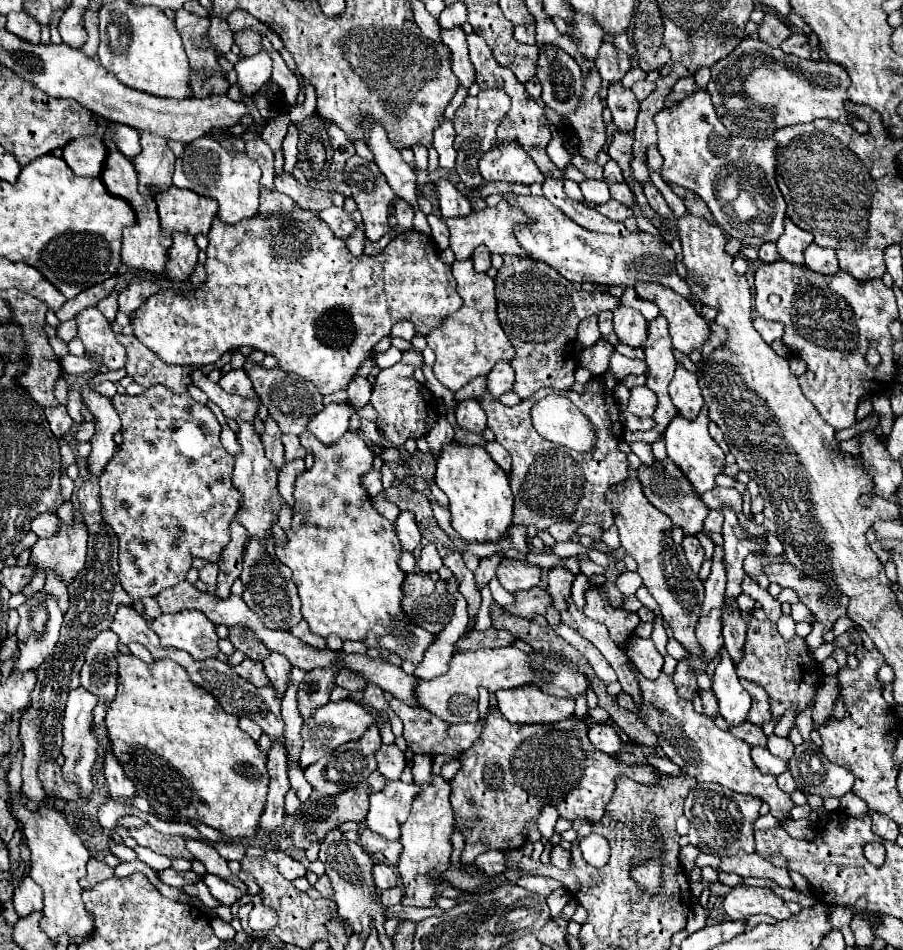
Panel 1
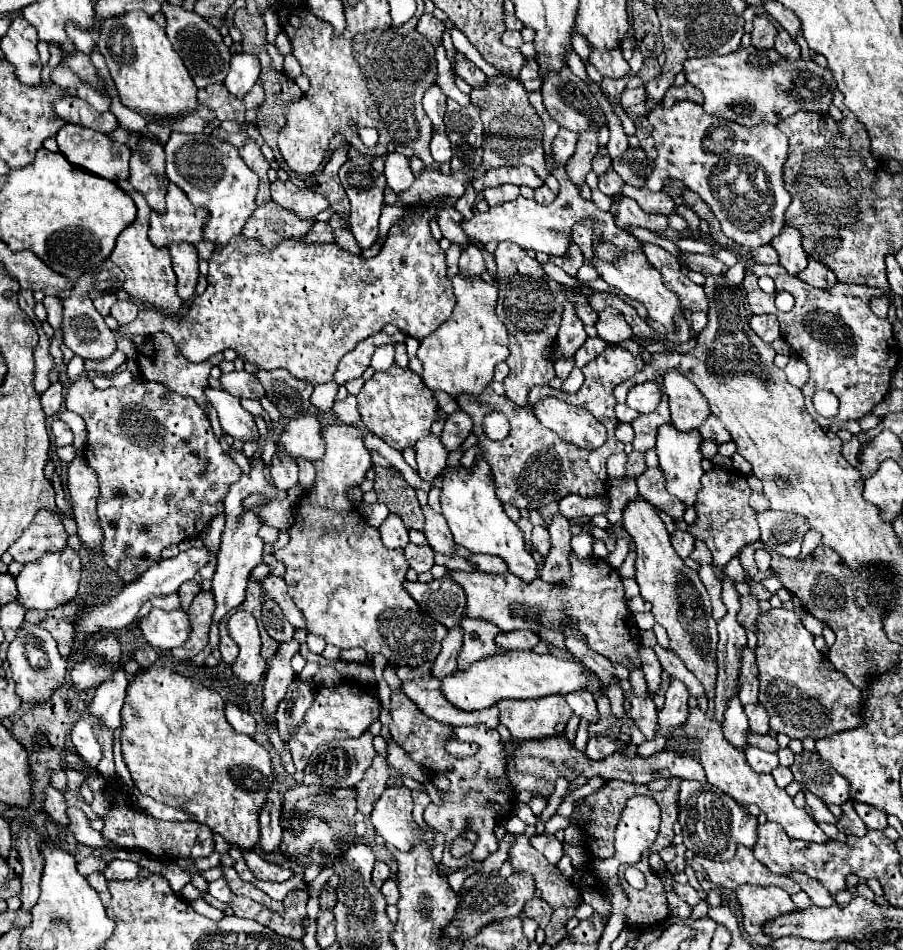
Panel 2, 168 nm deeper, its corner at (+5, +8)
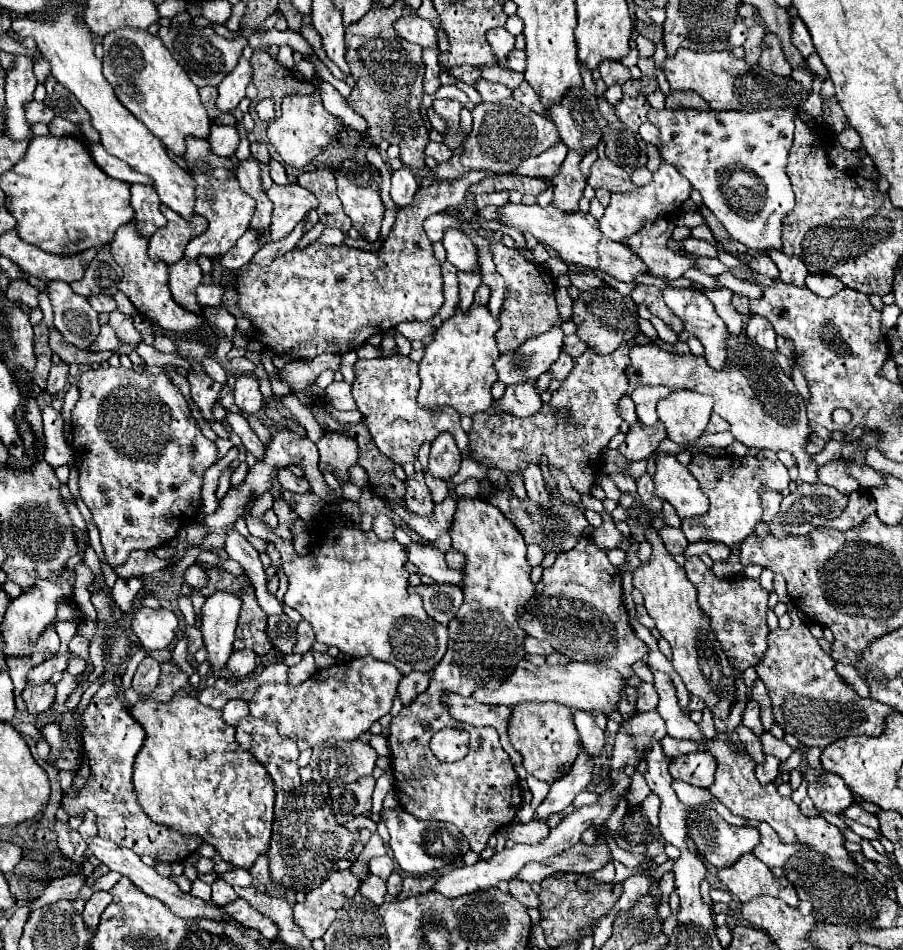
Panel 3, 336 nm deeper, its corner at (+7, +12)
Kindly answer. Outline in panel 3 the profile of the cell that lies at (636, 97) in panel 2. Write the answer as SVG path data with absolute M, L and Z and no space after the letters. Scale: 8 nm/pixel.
M637 95L637 97L623 97L617 105L615 105L615 115L631 129L631 131L639 131L639 125L643 121L647 121L647 111L649 111L649 103L645 99L645 95Z

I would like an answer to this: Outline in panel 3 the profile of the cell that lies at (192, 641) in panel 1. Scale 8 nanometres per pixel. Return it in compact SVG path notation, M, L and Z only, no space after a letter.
M139 607L133 613L131 627L143 647L165 649L177 637L179 619L173 611L167 611L163 607L161 609Z

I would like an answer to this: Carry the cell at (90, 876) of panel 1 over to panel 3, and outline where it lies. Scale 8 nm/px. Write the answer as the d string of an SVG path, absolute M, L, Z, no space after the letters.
M95 891L95 893L91 895L91 899L85 903L85 909L83 909L83 913L85 913L85 923L89 923L91 927L97 927L99 917L101 917L101 913L107 909L109 903L111 903L109 891Z

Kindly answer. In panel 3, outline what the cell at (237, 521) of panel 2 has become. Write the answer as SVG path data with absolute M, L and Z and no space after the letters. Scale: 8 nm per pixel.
M217 591L207 597L203 605L203 643L207 647L207 659L213 669L221 669L229 655L235 639L235 627L241 611L241 597L233 591Z

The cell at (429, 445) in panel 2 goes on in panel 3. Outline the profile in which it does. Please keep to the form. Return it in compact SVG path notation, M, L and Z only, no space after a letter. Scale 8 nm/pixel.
M423 471L423 477L425 477L425 483L427 483L429 491L431 491L433 501L435 501L435 503L437 503L437 501L443 501L445 495L447 495L447 483L441 481L441 479L437 479L437 477L433 477L433 475L427 473L427 471Z

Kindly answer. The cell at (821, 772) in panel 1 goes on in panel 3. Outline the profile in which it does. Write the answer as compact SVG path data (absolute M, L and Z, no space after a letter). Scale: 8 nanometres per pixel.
M805 767L803 777L807 779L807 795L815 807L829 813L843 813L853 803L853 791L847 783L823 767Z

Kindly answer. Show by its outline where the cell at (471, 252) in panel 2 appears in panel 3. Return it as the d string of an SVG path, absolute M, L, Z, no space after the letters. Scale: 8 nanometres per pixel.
M459 271L459 295L461 295L461 309L469 309L473 303L473 295L477 287L481 285L481 273L479 271Z

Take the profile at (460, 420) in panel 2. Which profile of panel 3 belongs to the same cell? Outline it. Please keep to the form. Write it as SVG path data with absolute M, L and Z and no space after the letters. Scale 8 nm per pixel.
M443 431L433 443L431 443L431 457L429 457L429 473L435 477L441 477L443 481L451 481L451 477L459 471L461 453L455 445L455 439L449 431Z

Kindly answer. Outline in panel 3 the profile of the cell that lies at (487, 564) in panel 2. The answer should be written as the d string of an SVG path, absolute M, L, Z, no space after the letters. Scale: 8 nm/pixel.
M447 551L445 553L445 559L447 559L447 565L451 567L451 569L463 569L465 565L467 565L467 557L463 555L463 553L459 553L459 551Z

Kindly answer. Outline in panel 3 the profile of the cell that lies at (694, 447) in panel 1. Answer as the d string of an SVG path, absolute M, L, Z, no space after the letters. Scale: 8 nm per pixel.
M673 453L657 455L657 473L655 473L655 493L669 501L681 519L697 517L707 513L709 501L701 493L697 479L691 475L689 467L677 461Z

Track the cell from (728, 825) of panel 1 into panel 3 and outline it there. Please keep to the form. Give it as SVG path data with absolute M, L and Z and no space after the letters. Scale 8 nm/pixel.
M701 803L699 807L695 807L691 811L691 817L689 817L689 839L695 843L697 847L697 853L699 857L713 865L713 867L729 867L733 865L741 855L745 853L751 853L753 847L757 845L759 841L759 831L755 827L737 827L737 825L731 825L727 821L723 821L711 807L709 803Z

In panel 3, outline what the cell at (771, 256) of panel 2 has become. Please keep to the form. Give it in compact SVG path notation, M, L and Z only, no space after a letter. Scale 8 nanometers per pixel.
M759 253L757 257L753 257L751 263L749 263L749 267L751 267L753 271L757 271L757 273L763 273L763 275L771 277L771 279L777 277L777 265L769 259L767 253Z

